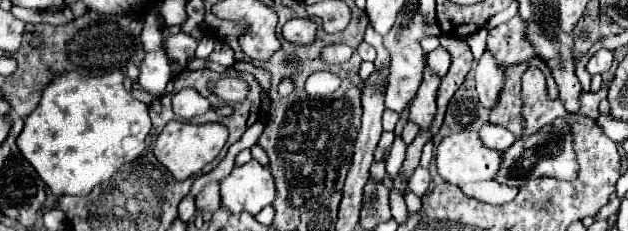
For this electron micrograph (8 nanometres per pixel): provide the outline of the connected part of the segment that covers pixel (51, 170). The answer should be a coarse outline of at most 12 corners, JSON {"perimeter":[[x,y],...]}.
{"perimeter":[[122,71],[60,75],[18,149],[56,197],[144,151]]}

